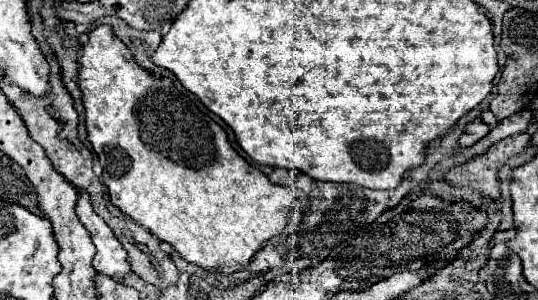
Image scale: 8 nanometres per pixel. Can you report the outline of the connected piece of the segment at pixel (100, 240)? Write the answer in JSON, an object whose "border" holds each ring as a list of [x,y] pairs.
{"border":[[[80,193],[80,199],[76,203],[76,215],[80,217],[80,223],[90,231],[92,241],[96,245],[96,257],[92,261],[94,269],[112,279],[124,279],[132,275],[126,249],[120,245],[108,225],[94,213],[86,193]]]}

